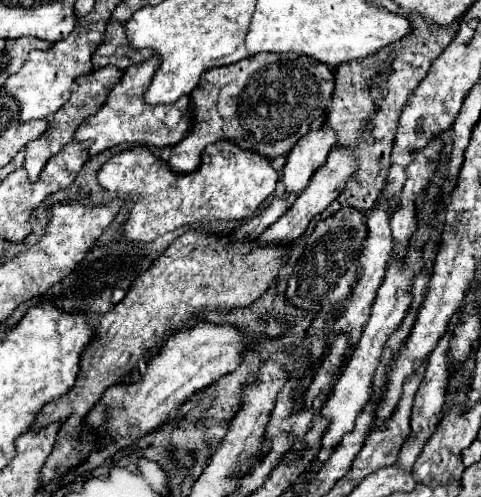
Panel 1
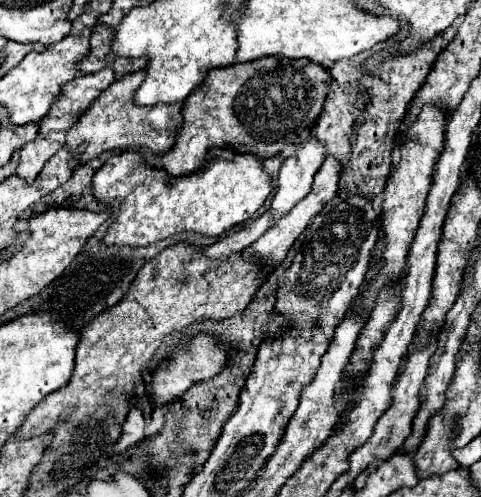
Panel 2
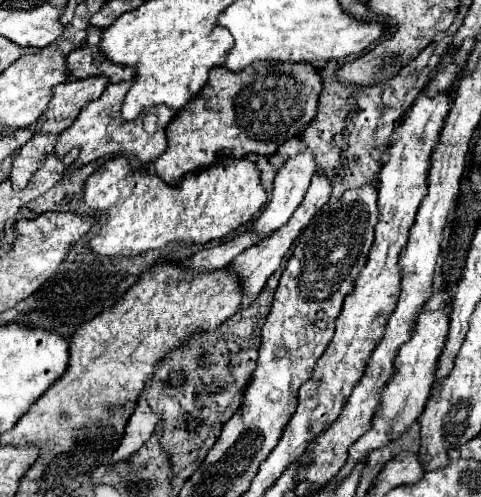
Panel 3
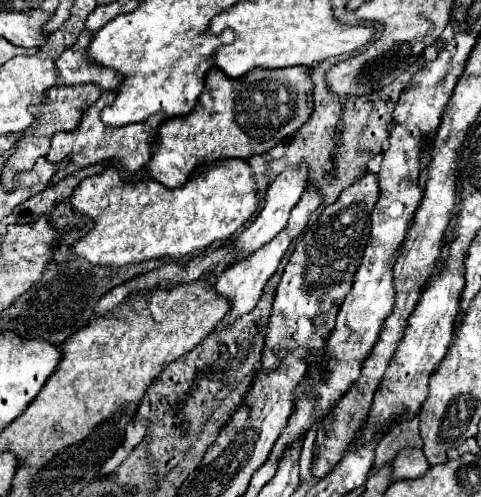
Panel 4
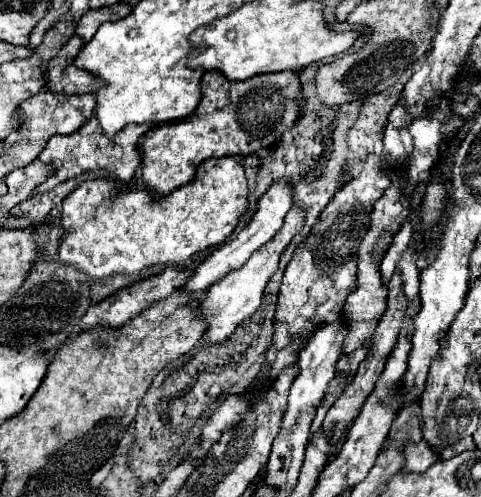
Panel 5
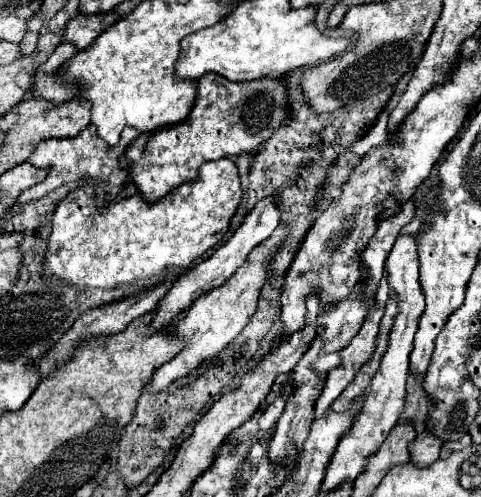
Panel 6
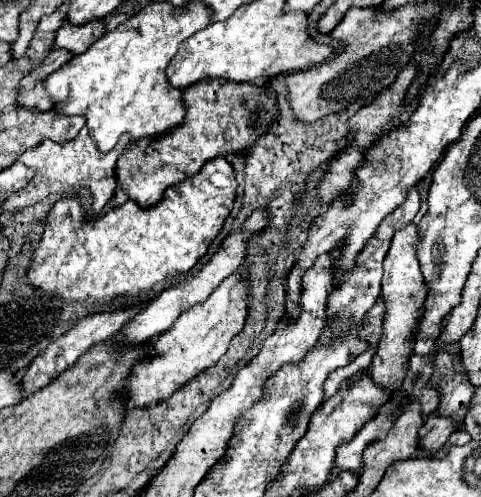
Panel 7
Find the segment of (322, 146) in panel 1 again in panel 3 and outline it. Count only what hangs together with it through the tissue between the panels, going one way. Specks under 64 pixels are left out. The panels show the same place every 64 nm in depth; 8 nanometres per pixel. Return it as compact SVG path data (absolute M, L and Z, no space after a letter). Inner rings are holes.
M302 152L294 158L290 158L276 174L274 178L274 190L268 200L268 204L262 210L262 216L256 218L252 226L252 234L256 240L264 240L272 236L278 228L282 228L292 212L300 206L308 186L310 178L316 172L316 162L310 152Z

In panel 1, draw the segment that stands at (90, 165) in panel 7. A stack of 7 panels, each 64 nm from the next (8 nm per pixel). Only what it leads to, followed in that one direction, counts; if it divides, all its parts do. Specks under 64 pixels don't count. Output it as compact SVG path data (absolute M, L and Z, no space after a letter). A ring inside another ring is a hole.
M150 58L142 64L136 64L128 68L118 84L112 86L110 94L106 96L106 104L100 106L100 110L92 116L88 116L82 126L74 132L74 142L86 142L90 140L88 156L96 156L104 152L106 148L118 146L118 144L146 144L152 148L170 148L176 146L184 134L190 128L190 98L184 96L178 102L169 105L149 105L142 102L142 94L148 88L154 70L158 68L158 58Z

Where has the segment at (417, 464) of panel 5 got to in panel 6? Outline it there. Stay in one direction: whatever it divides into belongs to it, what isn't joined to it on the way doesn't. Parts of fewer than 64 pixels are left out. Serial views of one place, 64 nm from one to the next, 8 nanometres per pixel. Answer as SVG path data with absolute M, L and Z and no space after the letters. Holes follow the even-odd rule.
M424 430L416 436L416 440L410 444L410 460L420 466L428 466L438 460L438 452L442 448L442 440L430 432Z

